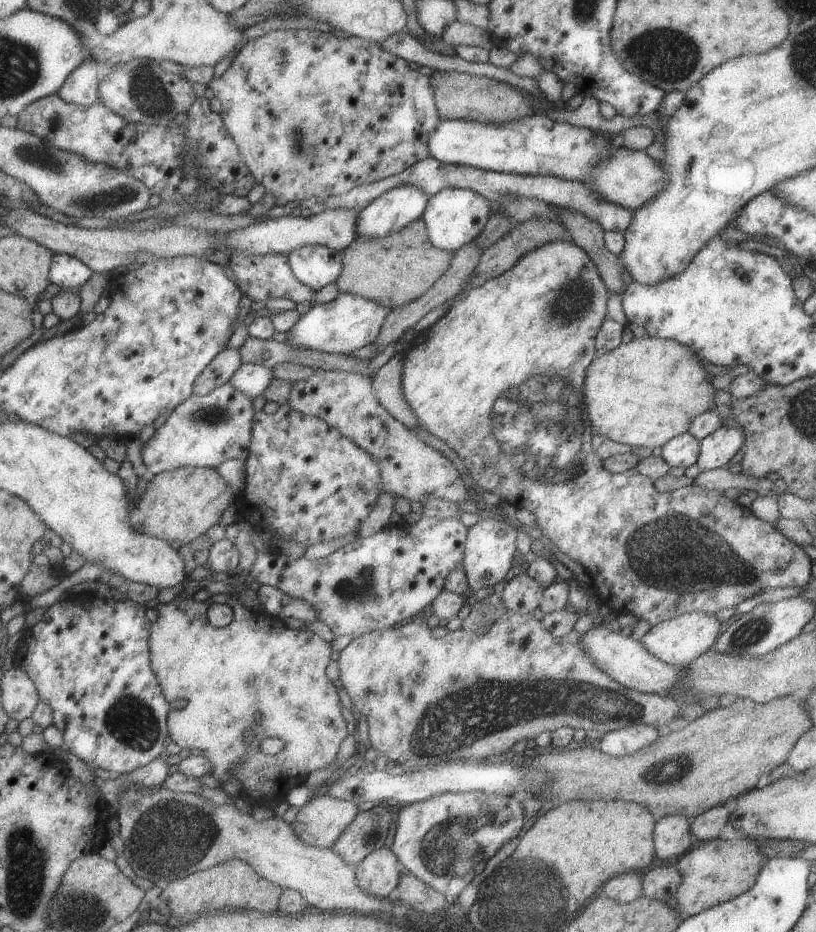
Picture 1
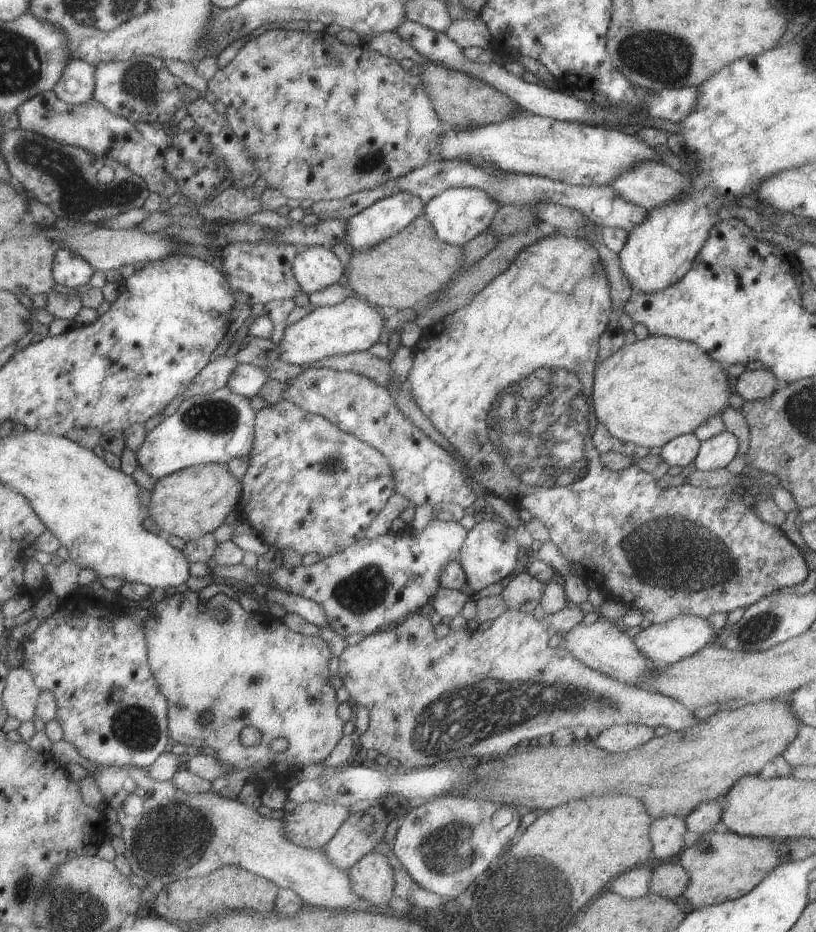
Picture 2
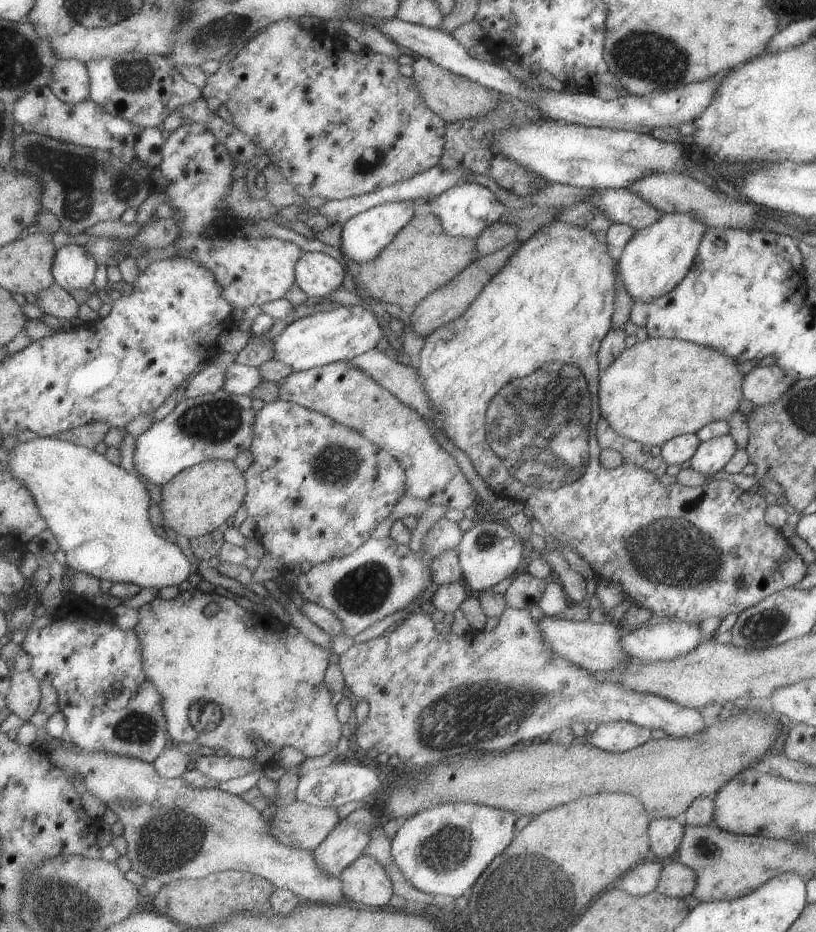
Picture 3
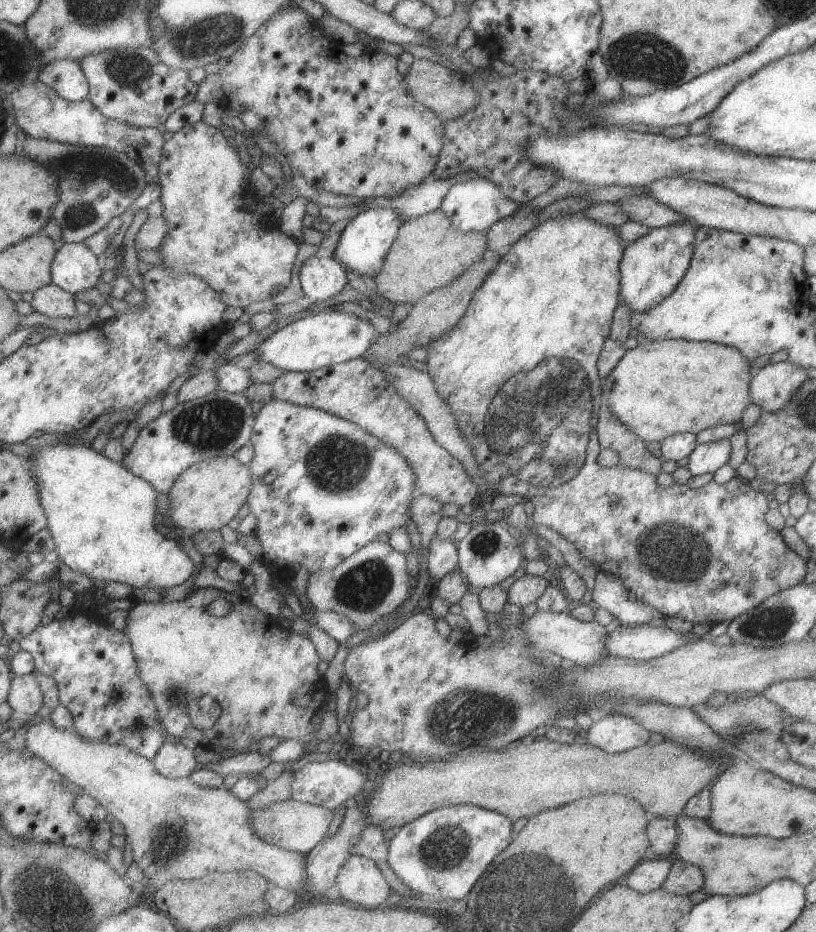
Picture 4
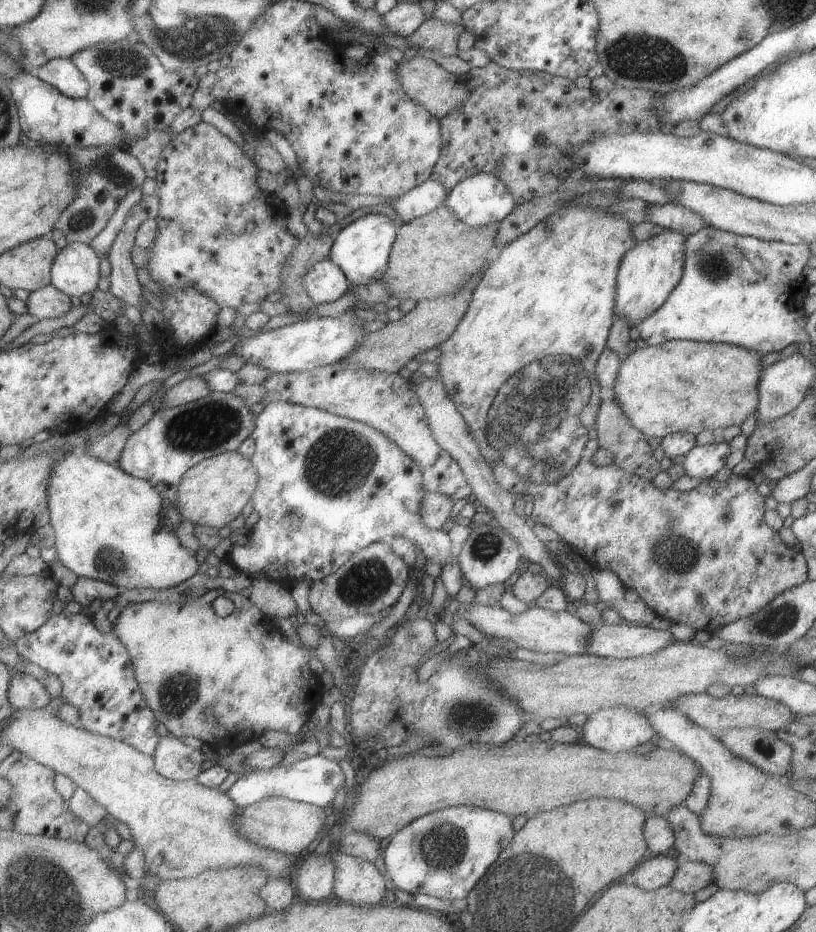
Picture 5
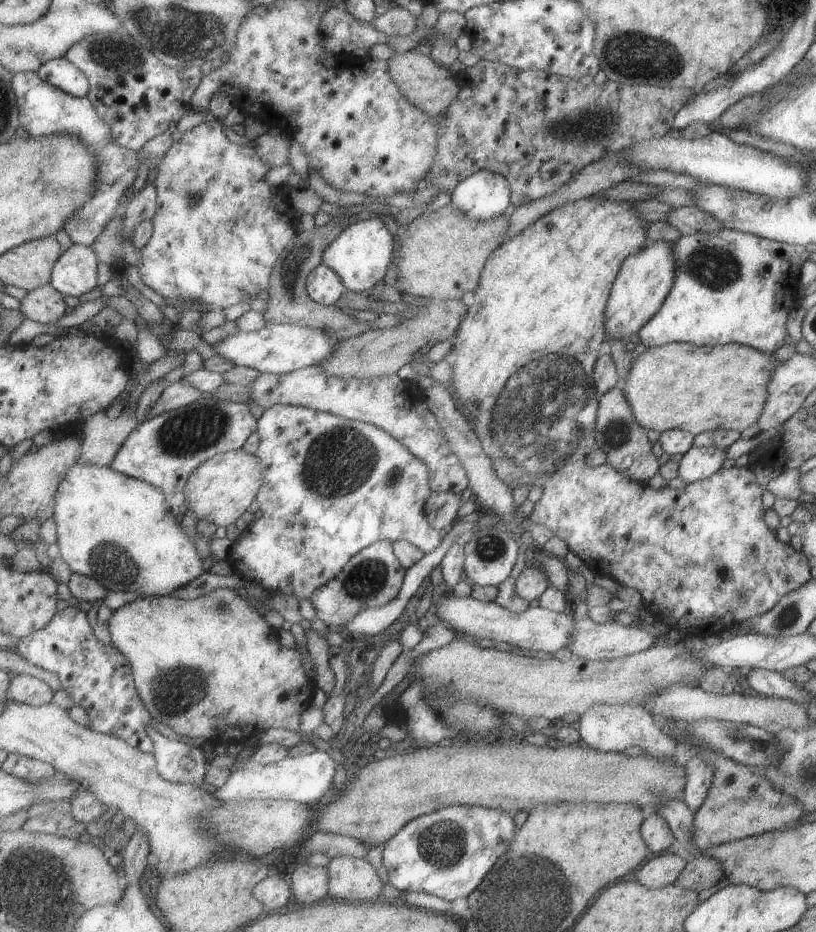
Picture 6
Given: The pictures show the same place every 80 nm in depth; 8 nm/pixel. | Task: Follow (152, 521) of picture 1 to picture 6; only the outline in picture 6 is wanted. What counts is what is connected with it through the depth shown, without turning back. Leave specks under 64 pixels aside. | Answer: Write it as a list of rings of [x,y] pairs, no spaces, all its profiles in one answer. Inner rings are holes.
[[[237,449],[213,455],[194,469],[186,480],[184,493],[188,504],[187,509],[194,512],[196,518],[205,519],[216,527],[223,526],[225,528],[228,524],[233,524],[249,508],[249,504],[256,498],[261,480],[262,468],[254,454],[249,454],[243,449]]]

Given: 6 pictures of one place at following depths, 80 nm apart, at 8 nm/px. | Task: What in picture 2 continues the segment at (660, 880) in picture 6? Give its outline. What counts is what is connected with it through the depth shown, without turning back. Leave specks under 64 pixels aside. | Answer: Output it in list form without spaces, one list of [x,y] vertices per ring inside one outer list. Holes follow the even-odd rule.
[[[645,865],[633,867],[615,876],[606,890],[626,899],[636,899],[648,893],[652,869]]]

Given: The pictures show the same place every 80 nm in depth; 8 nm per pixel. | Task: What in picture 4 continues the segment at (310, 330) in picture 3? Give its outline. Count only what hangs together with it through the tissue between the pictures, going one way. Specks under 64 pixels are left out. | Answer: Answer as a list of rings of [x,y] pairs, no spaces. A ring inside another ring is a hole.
[[[323,310],[277,329],[259,342],[253,352],[259,363],[269,363],[282,371],[312,371],[361,357],[366,348],[373,344],[376,336],[377,332],[373,329],[369,320],[360,320],[358,317],[343,311]]]

